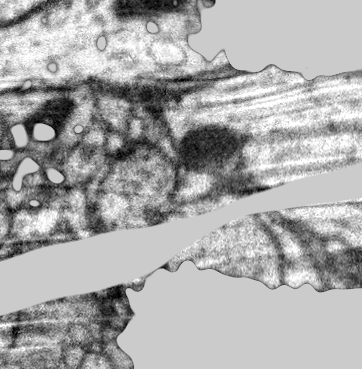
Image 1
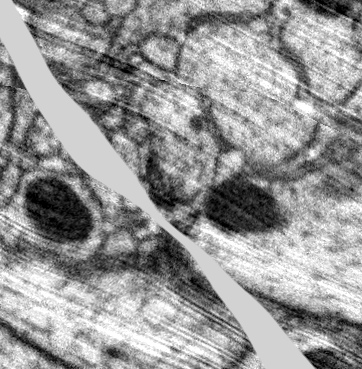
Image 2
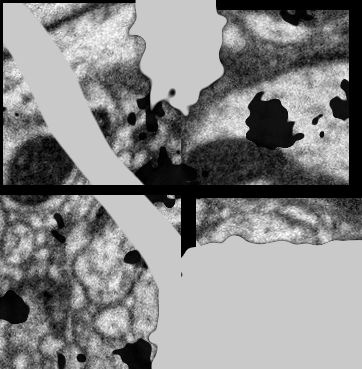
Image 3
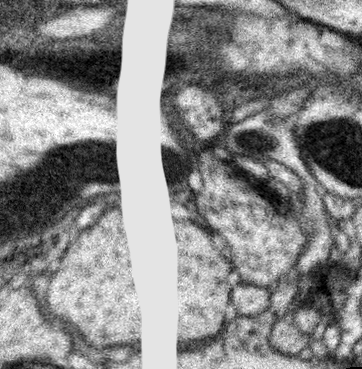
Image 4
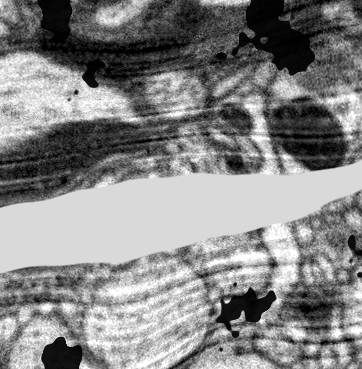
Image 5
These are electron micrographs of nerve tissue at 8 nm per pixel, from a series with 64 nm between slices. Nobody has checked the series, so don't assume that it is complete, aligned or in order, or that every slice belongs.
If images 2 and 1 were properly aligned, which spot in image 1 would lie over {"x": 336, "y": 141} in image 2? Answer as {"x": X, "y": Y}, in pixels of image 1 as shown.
{"x": 302, "y": 256}

